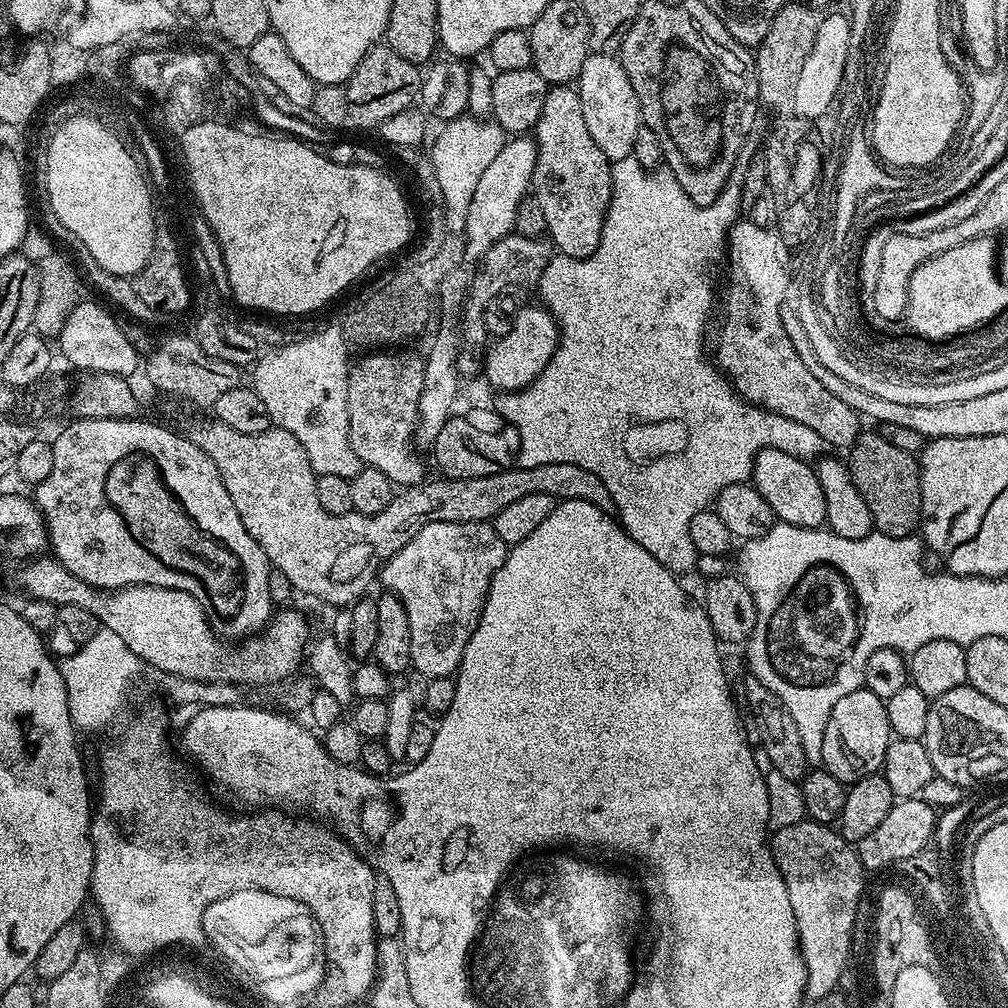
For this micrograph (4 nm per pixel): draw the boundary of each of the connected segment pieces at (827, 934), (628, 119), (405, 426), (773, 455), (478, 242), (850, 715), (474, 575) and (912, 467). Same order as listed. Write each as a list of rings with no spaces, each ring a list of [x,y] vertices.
[[[802,819],[796,825],[773,831],[770,836],[772,856],[786,882],[790,906],[794,910],[796,933],[800,936],[800,953],[806,966],[805,997],[809,1001],[821,1000],[831,986],[845,979],[844,967],[848,964],[848,951],[852,948],[852,927],[856,924],[856,911],[860,908],[860,895],[864,892],[866,869],[860,861],[859,851],[840,835],[835,827]]]
[[[592,52],[582,62],[580,77],[574,82],[576,93],[582,98],[582,114],[586,117],[586,130],[590,130],[598,150],[606,154],[610,162],[632,155],[634,137],[642,126],[638,94],[630,86],[630,78],[615,55],[607,52]]]
[[[384,350],[364,354],[348,370],[348,445],[358,454],[361,465],[382,470],[393,485],[422,484],[424,464],[412,449],[418,418],[418,400],[422,394],[425,357],[416,352]]]
[[[764,448],[756,455],[750,483],[762,498],[766,498],[766,502],[770,502],[770,510],[774,510],[779,523],[799,528],[819,528],[825,523],[826,494],[822,482],[818,482],[815,467],[809,461],[786,454],[786,450]]]
[[[520,134],[504,143],[494,162],[483,171],[470,199],[462,233],[464,252],[470,259],[479,261],[486,253],[493,251],[505,236],[513,235],[516,215],[530,192],[535,165],[536,141],[531,135]]]
[[[861,686],[854,694],[845,694],[830,710],[830,722],[826,722],[826,734],[822,734],[823,771],[851,786],[862,778],[877,775],[883,769],[888,743],[893,739],[886,703],[870,689]]]
[[[483,520],[478,522],[430,522],[426,526],[422,526],[422,530],[418,530],[418,534],[414,534],[414,538],[410,538],[410,542],[406,542],[406,546],[402,546],[402,550],[398,550],[398,554],[394,554],[384,563],[378,573],[378,580],[379,583],[385,584],[383,587],[387,591],[395,594],[406,606],[406,618],[410,618],[410,658],[415,671],[421,672],[423,676],[433,680],[443,676],[452,676],[459,669],[462,654],[466,650],[466,642],[470,642],[470,634],[474,634],[474,630],[478,626],[478,618],[482,614],[490,590],[490,582],[496,571],[502,566],[502,562],[508,557],[508,550],[509,545],[504,544],[502,538],[498,538],[495,527]]]
[[[861,431],[846,456],[850,478],[858,486],[866,507],[870,509],[872,527],[887,536],[910,536],[919,529],[922,510],[922,486],[920,485],[920,462],[913,453],[898,450],[880,436],[879,431]]]

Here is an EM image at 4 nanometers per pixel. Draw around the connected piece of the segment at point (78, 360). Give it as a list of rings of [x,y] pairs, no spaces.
[[[84,298],[78,306],[74,306],[74,310],[70,310],[70,318],[66,318],[66,326],[62,326],[62,334],[58,337],[60,352],[74,367],[81,368],[81,373],[101,372],[132,378],[136,367],[139,364],[141,367],[142,356],[130,346],[129,339],[123,334],[121,322],[107,312],[109,309],[103,303],[100,304]]]

